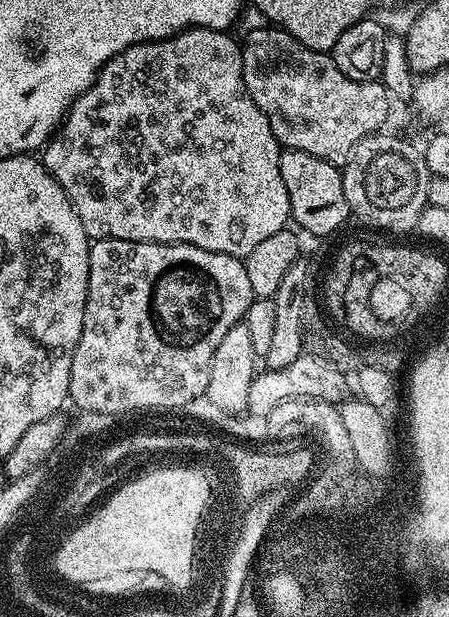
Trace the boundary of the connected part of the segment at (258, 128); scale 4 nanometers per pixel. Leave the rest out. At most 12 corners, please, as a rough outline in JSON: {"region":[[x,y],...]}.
{"region":[[242,46],[114,56],[42,150],[89,239],[290,222]]}

